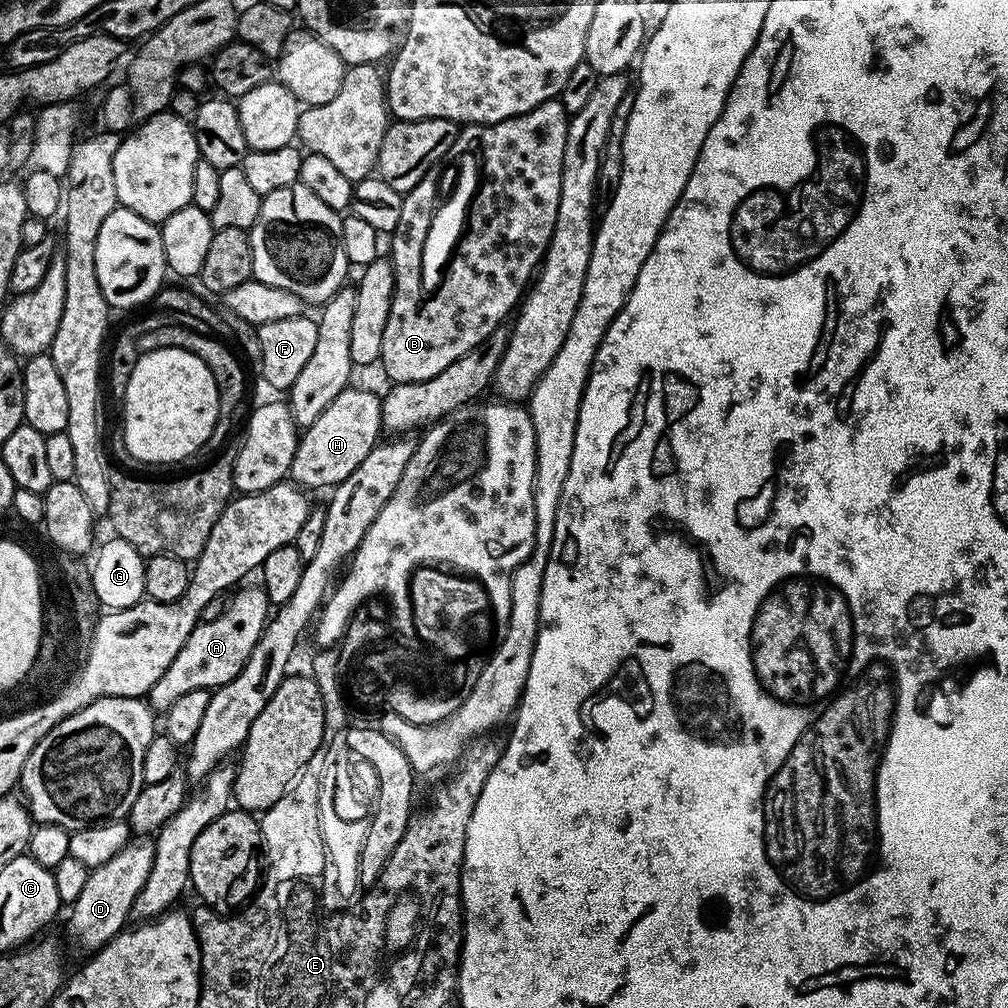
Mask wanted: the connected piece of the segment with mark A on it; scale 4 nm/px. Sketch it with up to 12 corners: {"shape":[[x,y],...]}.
{"shape":[[263,587],[197,624],[146,699],[167,712],[246,666],[270,619]]}

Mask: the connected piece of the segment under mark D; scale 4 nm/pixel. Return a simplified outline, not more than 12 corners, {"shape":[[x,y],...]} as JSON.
{"shape":[[140,838],[91,869],[68,932],[91,954],[129,923],[150,878]]}

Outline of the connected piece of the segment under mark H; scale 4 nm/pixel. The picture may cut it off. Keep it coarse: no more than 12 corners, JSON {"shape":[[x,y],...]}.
{"shape":[[344,388],[303,429],[291,483],[331,490],[381,439],[380,402]]}

